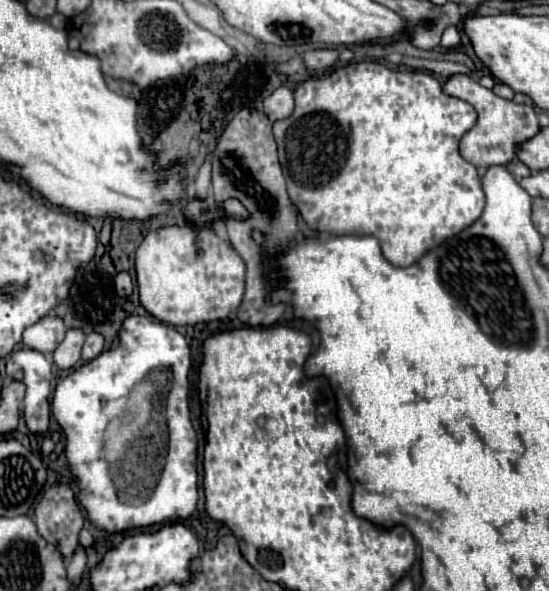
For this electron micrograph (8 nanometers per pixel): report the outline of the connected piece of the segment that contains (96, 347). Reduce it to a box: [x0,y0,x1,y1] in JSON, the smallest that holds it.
[81,332,103,362]

